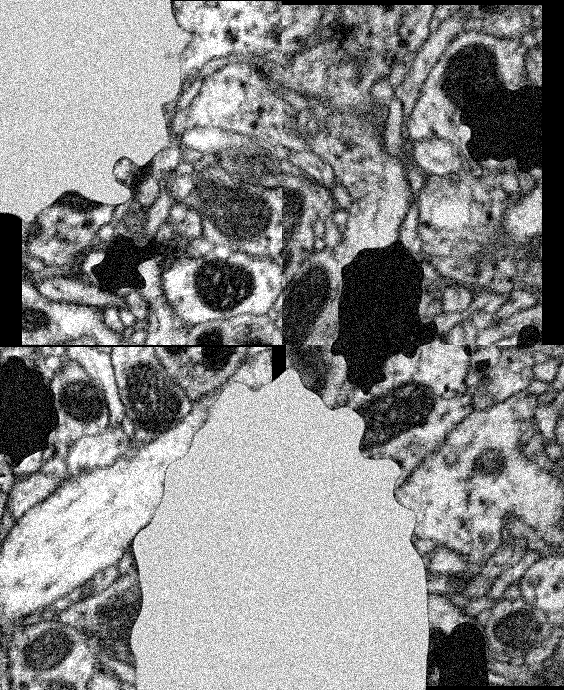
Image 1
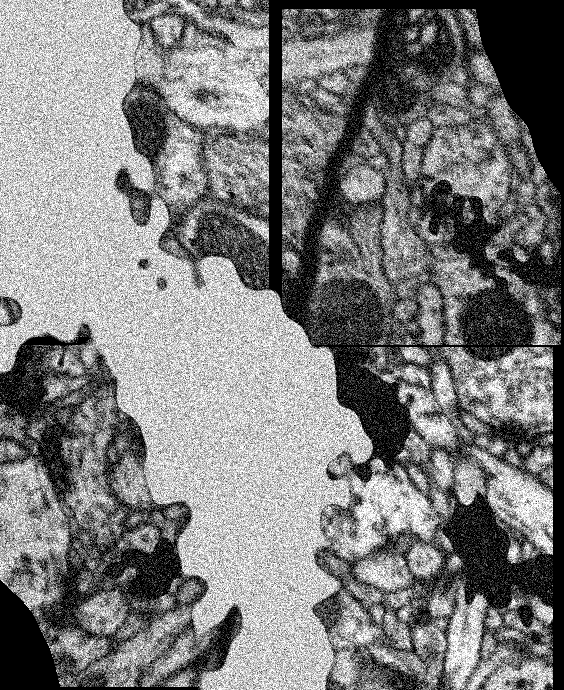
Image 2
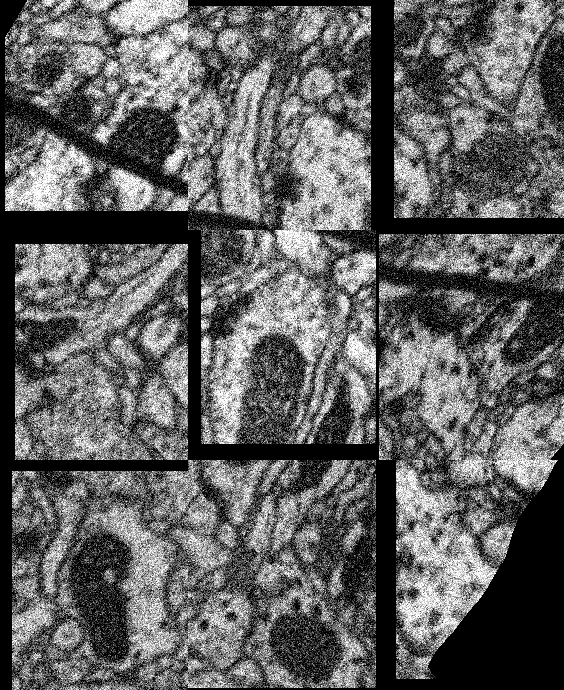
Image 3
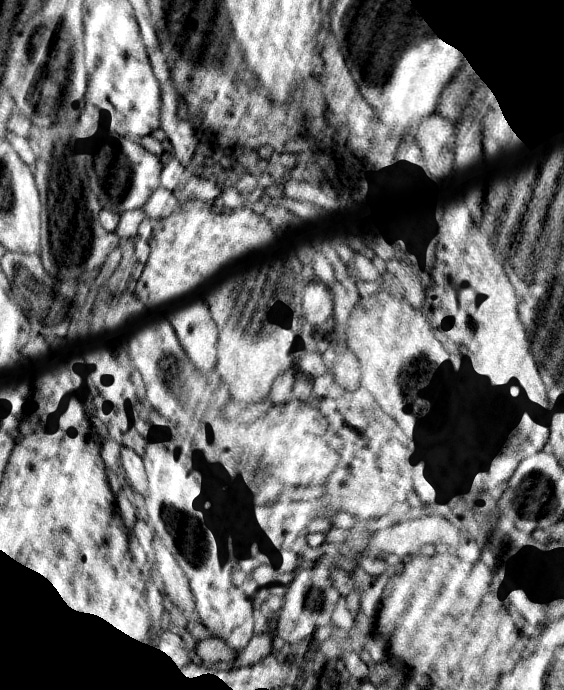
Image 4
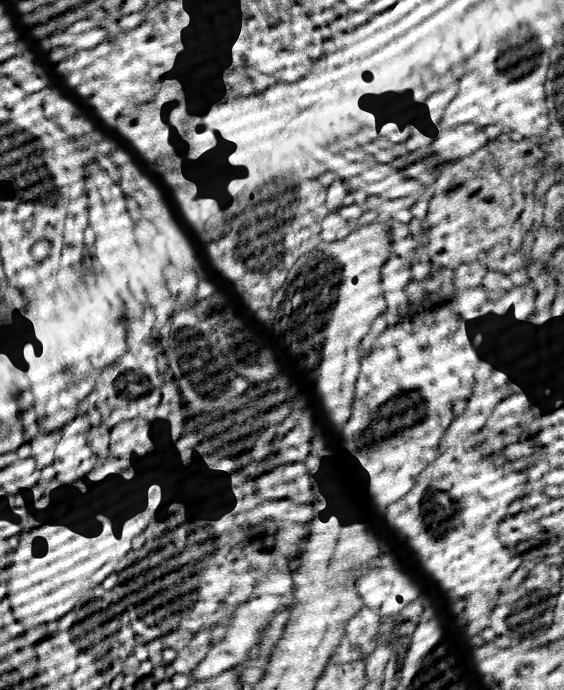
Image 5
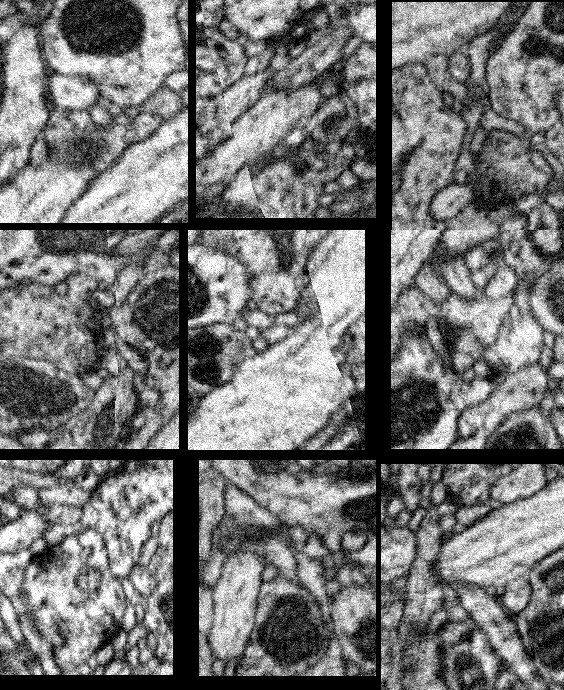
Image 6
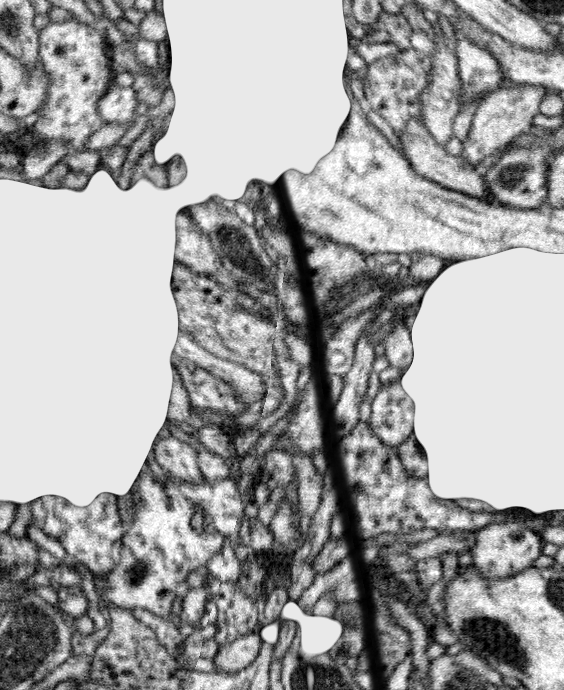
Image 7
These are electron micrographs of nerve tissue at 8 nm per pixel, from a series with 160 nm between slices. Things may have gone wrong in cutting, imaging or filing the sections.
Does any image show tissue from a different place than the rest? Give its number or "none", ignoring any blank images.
4

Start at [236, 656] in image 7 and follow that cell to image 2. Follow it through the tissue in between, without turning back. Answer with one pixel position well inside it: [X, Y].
[387, 570]

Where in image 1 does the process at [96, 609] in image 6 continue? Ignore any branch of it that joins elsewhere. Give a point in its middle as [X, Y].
[74, 201]

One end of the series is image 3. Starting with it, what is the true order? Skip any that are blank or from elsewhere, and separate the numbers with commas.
3, 2, 7, 5, 1, 6

